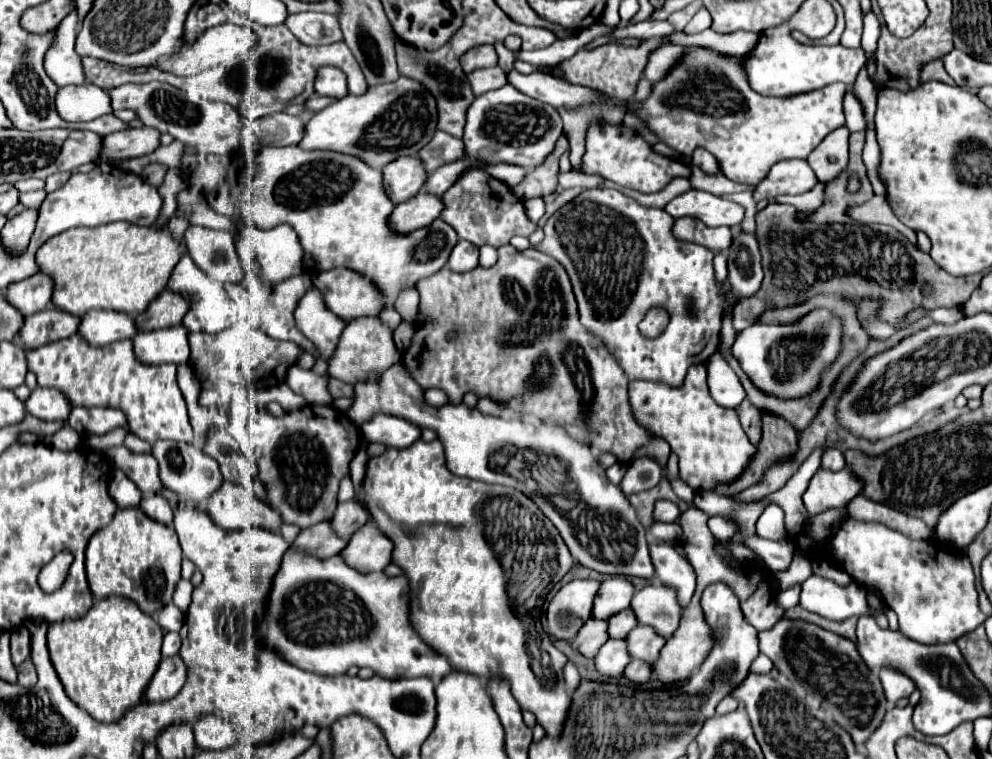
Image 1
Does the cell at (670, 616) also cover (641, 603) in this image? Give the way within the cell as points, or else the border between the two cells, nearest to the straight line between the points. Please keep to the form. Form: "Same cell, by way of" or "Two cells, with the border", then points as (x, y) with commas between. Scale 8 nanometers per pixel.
Same cell, by way of (659, 609)

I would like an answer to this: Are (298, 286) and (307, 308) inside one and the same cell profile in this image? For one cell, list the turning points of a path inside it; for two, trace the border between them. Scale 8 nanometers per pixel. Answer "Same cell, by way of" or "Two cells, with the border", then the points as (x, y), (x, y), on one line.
Two cells, with the border (313, 287), (298, 302), (294, 316), (298, 330), (315, 345), (319, 357)

